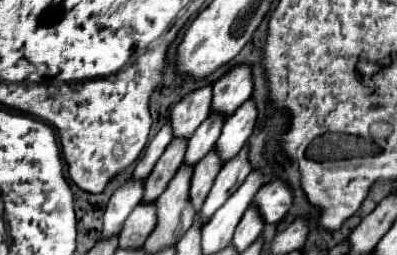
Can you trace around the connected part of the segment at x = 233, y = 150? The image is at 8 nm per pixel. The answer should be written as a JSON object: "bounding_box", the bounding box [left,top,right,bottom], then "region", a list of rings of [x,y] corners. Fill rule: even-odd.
{"bounding_box":[216,100,256,162],"region":[[[252,100],[244,102],[222,126],[222,134],[216,142],[216,152],[222,162],[232,160],[242,146],[246,144],[248,136],[252,134],[254,122],[256,122],[256,106]]]}

